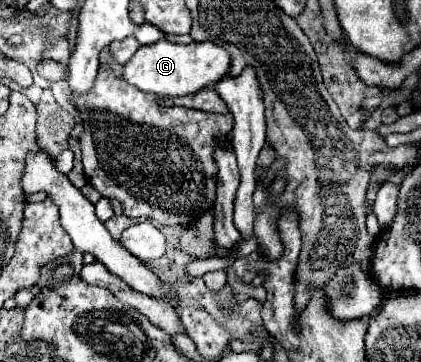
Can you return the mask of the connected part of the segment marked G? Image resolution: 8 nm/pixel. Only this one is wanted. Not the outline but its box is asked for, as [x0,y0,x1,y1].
[121,39,231,99]

